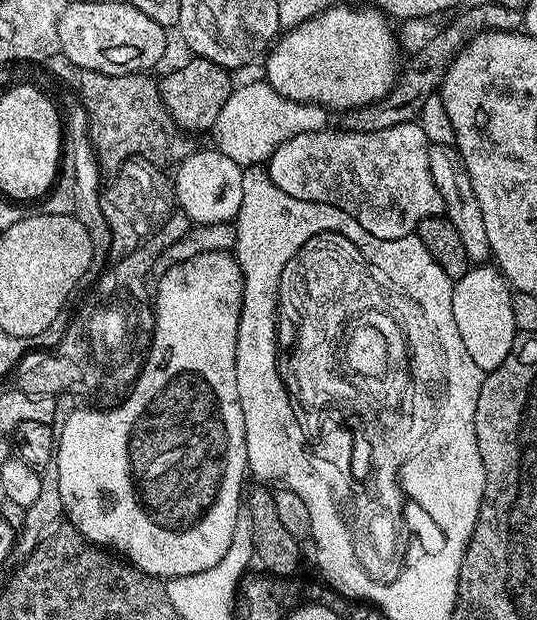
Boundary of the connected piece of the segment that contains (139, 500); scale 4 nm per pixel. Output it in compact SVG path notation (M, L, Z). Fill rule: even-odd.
M222 250L206 251L204 254L195 255L194 259L188 259L184 263L178 263L174 267L170 267L165 274L161 275L160 281L156 283L156 293L154 296L155 310L155 329L152 333L152 340L148 346L147 357L144 365L141 367L140 376L136 380L136 384L128 390L126 396L113 409L84 409L78 407L66 422L65 433L62 443L57 444L54 456L58 463L58 482L59 490L64 495L64 514L70 524L73 525L80 534L88 541L92 541L109 551L115 551L123 560L130 565L135 565L144 573L149 573L152 577L161 579L171 579L173 577L185 577L186 575L198 575L198 571L208 571L210 567L214 567L214 563L218 563L222 559L222 555L226 555L226 551L232 546L232 536L236 530L236 525L240 522L242 516L242 494L244 489L244 477L248 473L248 456L246 455L246 427L244 426L244 416L242 415L242 403L238 399L238 375L236 374L236 344L238 343L238 319L242 311L242 299L244 298L244 276L240 270L240 264L237 263L235 256L231 252Z

